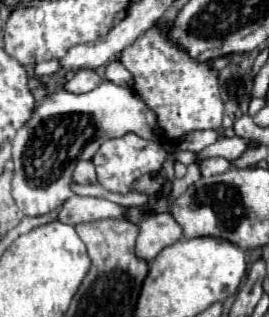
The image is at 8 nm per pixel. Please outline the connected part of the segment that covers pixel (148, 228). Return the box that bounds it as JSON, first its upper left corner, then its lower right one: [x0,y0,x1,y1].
[136,213,182,261]

